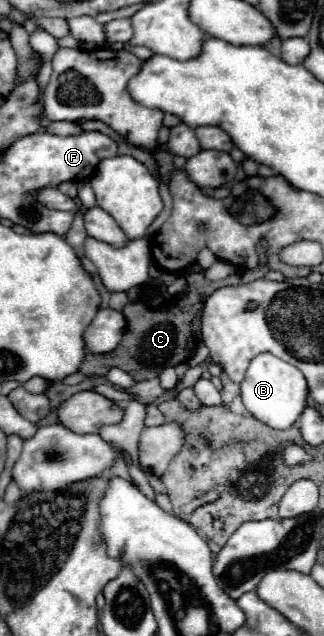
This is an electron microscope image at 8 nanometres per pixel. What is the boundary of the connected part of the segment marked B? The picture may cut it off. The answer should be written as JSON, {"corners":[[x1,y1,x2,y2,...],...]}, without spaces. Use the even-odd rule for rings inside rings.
{"corners":[[263,352,257,354,247,372,245,378,241,382,241,398,245,408,263,424,271,426,271,428,291,428,295,424,295,420,301,416,305,404,307,404,307,380,303,378,303,374,289,362,273,356,271,352]]}

